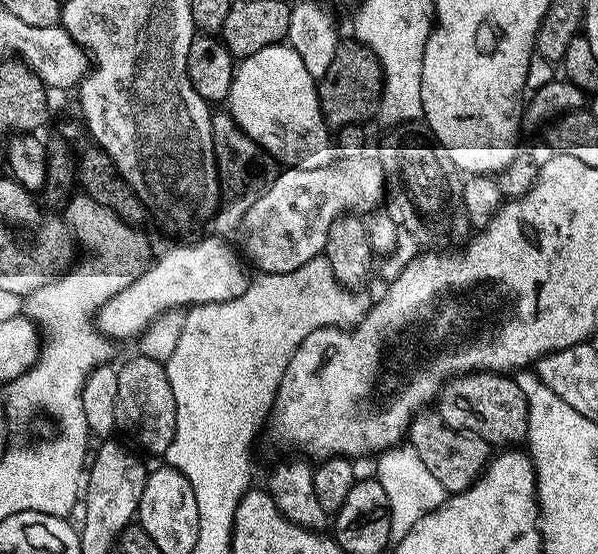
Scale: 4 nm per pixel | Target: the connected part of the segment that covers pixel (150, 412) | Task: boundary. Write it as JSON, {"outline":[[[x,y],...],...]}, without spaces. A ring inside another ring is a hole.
{"outline":[[[135,354],[134,357],[119,364],[117,398],[114,401],[114,417],[119,430],[126,429],[135,435],[137,443],[152,455],[167,454],[174,433],[177,432],[177,406],[174,405],[174,393],[170,389],[167,368],[161,360]]]}

